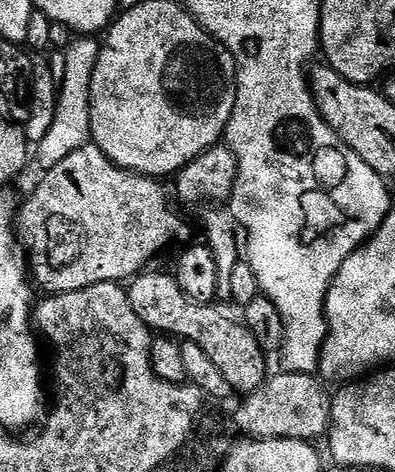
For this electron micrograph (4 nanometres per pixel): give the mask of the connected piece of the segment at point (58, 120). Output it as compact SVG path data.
M76 38L65 51L66 70L58 84L56 101L56 117L42 142L35 145L34 156L40 159L41 169L53 168L66 158L66 154L74 154L83 144L89 143L92 135L92 119L90 118L90 86L96 60L100 57L100 44L92 38Z

